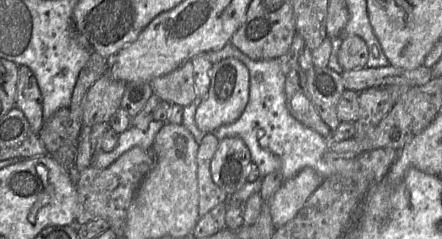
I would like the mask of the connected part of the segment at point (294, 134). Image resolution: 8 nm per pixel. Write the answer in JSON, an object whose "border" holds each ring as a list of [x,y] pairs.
{"border":[[[230,43],[220,50],[208,52],[207,57],[212,64],[226,58],[235,58],[244,63],[249,70],[249,100],[243,113],[236,121],[222,125],[211,133],[219,141],[227,137],[241,138],[250,150],[251,161],[258,167],[260,178],[279,172],[284,182],[294,178],[303,168],[310,167],[324,180],[347,166],[348,159],[324,159],[325,138],[300,123],[289,113],[284,92],[286,75],[279,58],[252,60]]]}

